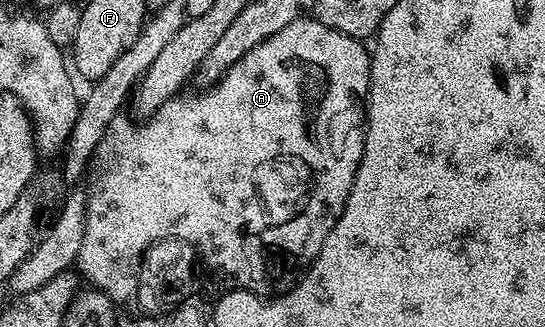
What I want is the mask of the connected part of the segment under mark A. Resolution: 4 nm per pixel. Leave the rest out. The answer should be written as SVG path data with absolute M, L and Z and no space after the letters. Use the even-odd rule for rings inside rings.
M305 16L294 20L294 24L286 24L286 28L282 28L282 32L274 32L274 36L270 36L270 40L262 40L262 44L258 44L258 48L252 48L246 56L242 56L242 60L238 60L238 64L234 64L227 70L226 73L213 82L211 86L201 89L201 94L192 94L189 98L185 96L177 96L169 100L166 104L162 104L162 108L158 108L155 114L150 118L143 119L137 124L131 117L124 118L125 116L117 116L112 123L108 125L108 131L105 132L104 138L100 141L100 146L97 147L95 157L100 158L100 171L96 174L96 179L92 182L92 187L87 187L86 193L88 196L88 207L86 208L86 224L85 231L82 232L82 248L80 249L80 256L78 259L78 270L85 279L89 278L91 285L95 289L100 290L106 296L110 296L112 301L116 303L117 307L121 307L126 302L131 305L137 305L141 309L149 309L154 311L156 309L156 286L160 286L160 282L156 282L156 270L172 270L172 274L176 274L176 270L180 270L180 274L200 274L202 271L209 272L209 274L216 274L216 278L224 278L224 286L229 290L250 290L254 294L266 296L270 292L282 293L285 290L292 289L301 278L304 277L304 273L308 270L308 267L312 265L312 261L318 256L318 252L310 252L308 256L298 256L298 254L288 254L284 242L280 240L280 236L276 234L274 230L274 224L268 220L266 214L258 214L258 202L282 202L282 186L280 186L280 176L284 171L283 164L278 162L284 162L288 160L288 163L295 165L300 160L300 156L308 156L312 146L308 146L308 138L304 138L304 114L300 114L300 82L296 82L296 78L300 78L300 74L296 74L296 70L292 70L292 58L316 58L316 62L324 62L324 66L348 66L348 58L344 58L344 54L361 54L366 49L365 43L359 38L351 38L346 36L342 32L338 32L334 28L326 28L326 24L322 24L315 16Z

